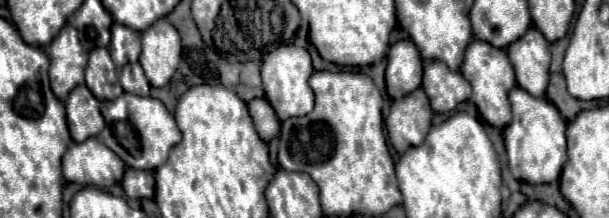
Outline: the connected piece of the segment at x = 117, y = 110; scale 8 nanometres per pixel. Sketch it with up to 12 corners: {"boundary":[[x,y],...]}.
{"boundary":[[124,93],[104,102],[109,125],[136,128],[144,170],[164,164],[180,142],[172,114],[156,98]]}

